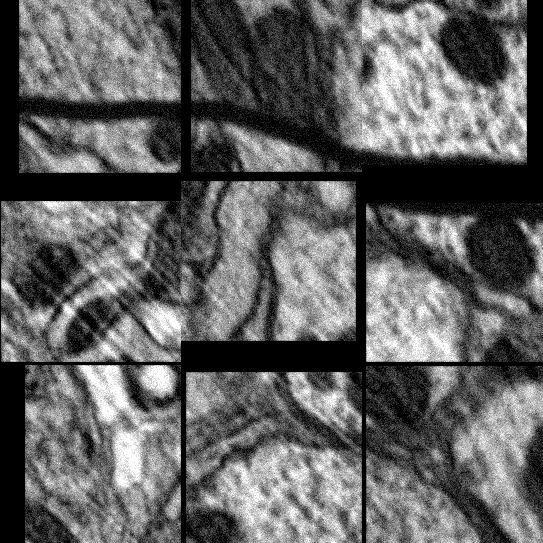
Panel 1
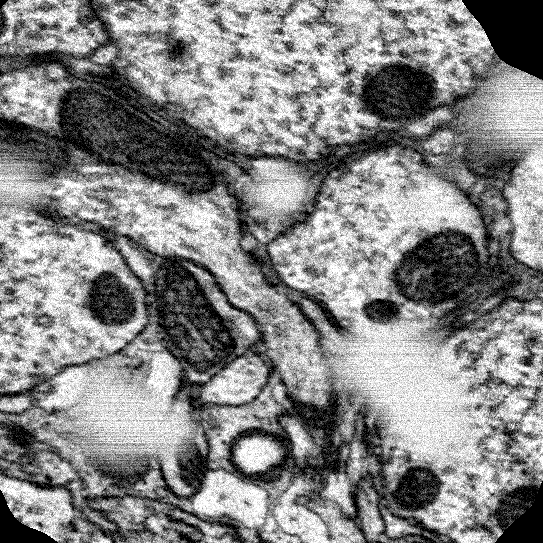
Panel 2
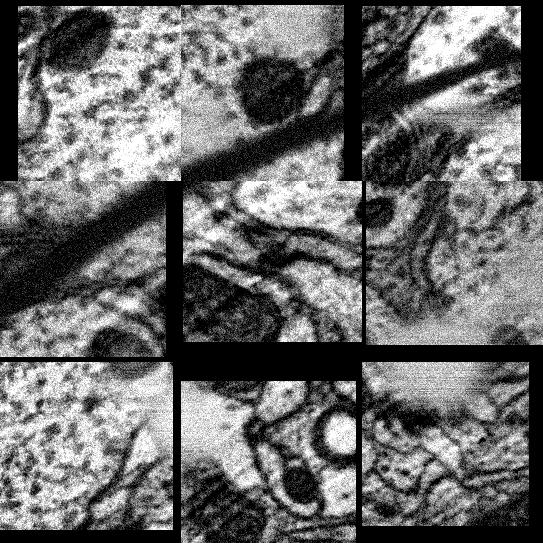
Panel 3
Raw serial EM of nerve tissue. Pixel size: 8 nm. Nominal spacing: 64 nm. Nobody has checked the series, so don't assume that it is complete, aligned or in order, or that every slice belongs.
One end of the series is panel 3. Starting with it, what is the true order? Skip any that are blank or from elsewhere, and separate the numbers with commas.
3, 2, 1

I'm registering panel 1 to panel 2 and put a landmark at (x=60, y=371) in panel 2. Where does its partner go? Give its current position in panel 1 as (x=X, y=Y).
(x=80, y=145)

